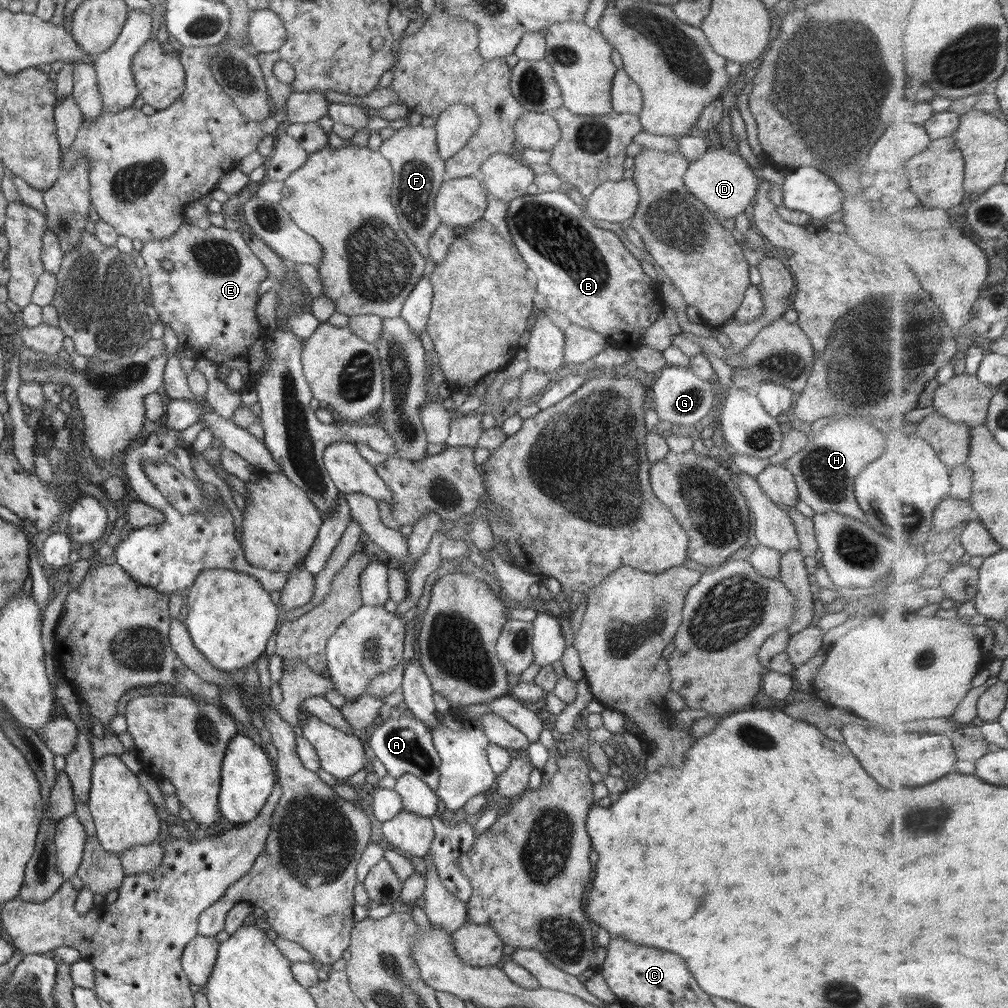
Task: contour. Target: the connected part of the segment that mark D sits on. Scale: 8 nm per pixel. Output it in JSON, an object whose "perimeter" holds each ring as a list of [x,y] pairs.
{"perimeter":[[[726,148],[706,151],[699,160],[689,163],[683,181],[687,191],[702,201],[720,222],[736,219],[753,202],[757,190],[757,177],[747,161]]]}

